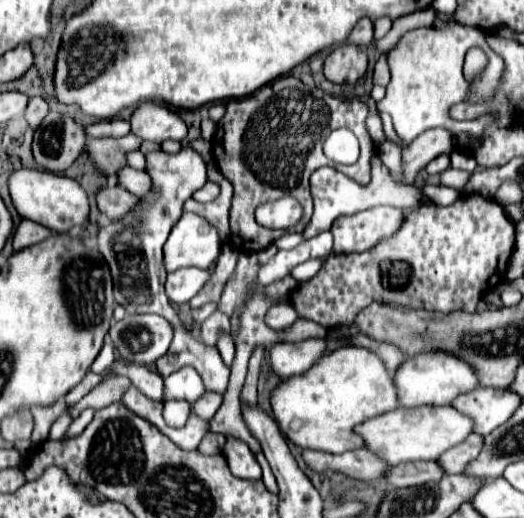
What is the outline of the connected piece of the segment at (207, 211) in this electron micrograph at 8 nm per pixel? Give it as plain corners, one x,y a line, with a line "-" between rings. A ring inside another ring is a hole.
208,159
208,169
210,169
208,171
210,173
210,181
216,181
220,185
220,197
210,201
210,203
196,203
193,198
190,198
184,203
183,212
192,212
200,215
200,217
206,217
214,227
218,227
220,235
226,239
226,237
230,237
228,217
230,217
230,203
232,203
234,189
230,187
230,181
226,181
222,177
220,171
214,171
216,169
214,159

